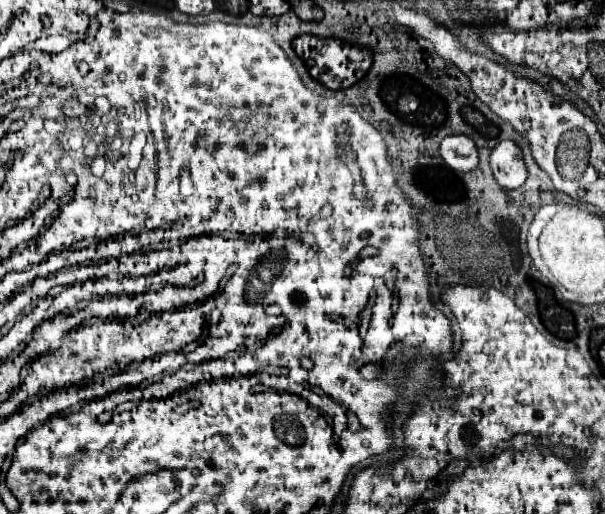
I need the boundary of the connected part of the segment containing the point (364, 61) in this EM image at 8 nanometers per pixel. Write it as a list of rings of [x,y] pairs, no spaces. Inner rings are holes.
[[[298,36],[292,42],[294,52],[302,58],[302,62],[308,68],[308,74],[318,80],[322,86],[326,86],[328,90],[346,90],[352,84],[356,84],[358,80],[362,80],[362,76],[368,72],[368,68],[372,66],[372,52],[366,48],[358,48],[358,46],[350,46],[344,44],[342,40],[334,40],[334,38],[318,38],[318,36]]]

